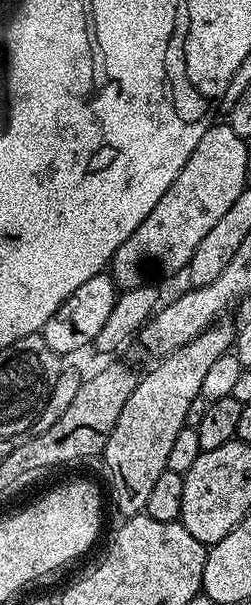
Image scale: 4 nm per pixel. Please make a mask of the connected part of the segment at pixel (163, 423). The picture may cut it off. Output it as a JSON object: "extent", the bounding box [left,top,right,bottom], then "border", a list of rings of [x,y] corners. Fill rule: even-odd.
{"extent":[103,320,234,518],"border":[[[218,320],[204,333],[191,339],[191,343],[160,358],[157,366],[146,377],[142,376],[135,391],[131,391],[131,399],[127,399],[127,404],[123,406],[103,454],[105,469],[109,472],[109,485],[113,488],[113,501],[122,518],[145,512],[145,504],[154,484],[167,469],[167,459],[175,438],[185,428],[187,411],[193,400],[201,396],[207,370],[214,365],[215,359],[219,359],[219,355],[232,350],[234,336],[234,322]]]}

